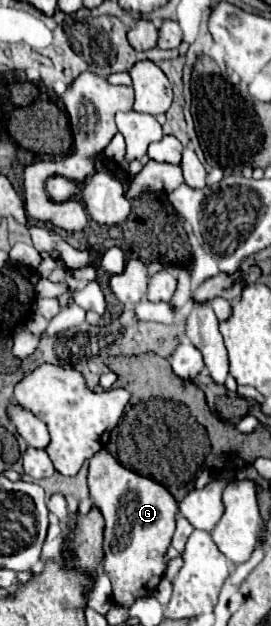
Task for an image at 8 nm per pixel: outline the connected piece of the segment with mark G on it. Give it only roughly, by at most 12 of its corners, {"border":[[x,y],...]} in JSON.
{"border":[[106,448],[90,458],[114,602],[152,596],[178,502]]}

